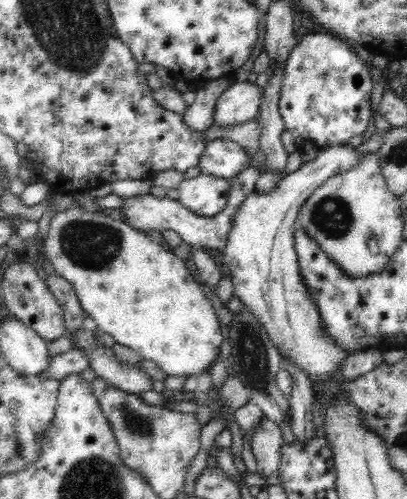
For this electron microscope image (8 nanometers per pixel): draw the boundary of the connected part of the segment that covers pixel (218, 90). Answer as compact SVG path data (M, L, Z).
M234 79L213 80L195 91L195 101L188 105L182 114L182 121L190 131L202 133L214 124L214 102L232 82Z

